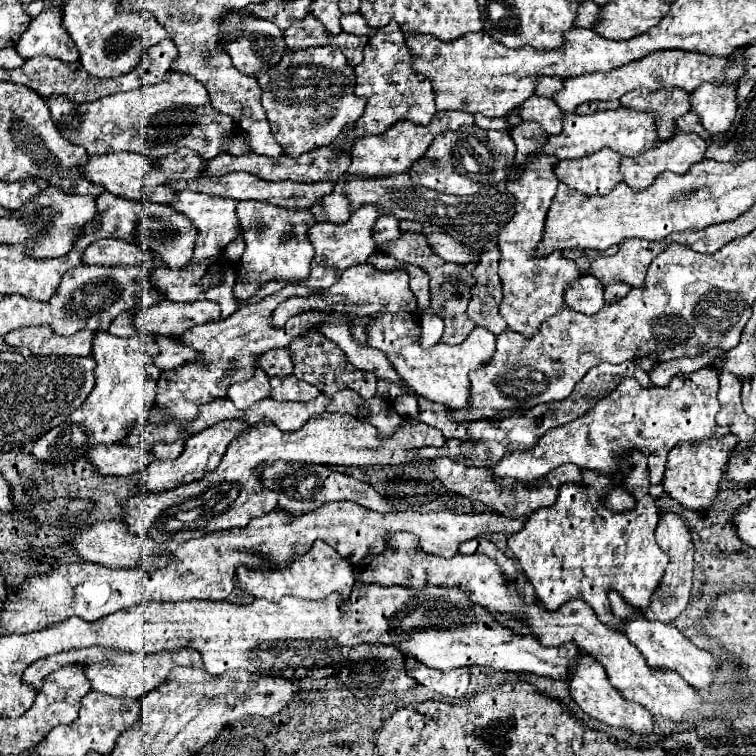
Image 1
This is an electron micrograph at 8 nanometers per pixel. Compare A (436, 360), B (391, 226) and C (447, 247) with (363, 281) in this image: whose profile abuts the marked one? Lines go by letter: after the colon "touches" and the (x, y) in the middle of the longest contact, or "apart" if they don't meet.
A: touches (392, 312)
B: apart
C: apart

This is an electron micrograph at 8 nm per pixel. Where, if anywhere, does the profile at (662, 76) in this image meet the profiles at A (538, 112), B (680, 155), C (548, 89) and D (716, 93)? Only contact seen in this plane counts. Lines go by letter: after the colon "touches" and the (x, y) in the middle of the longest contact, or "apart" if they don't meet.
A: touches (558, 106)
B: apart
C: touches (561, 89)
D: touches (710, 83)

